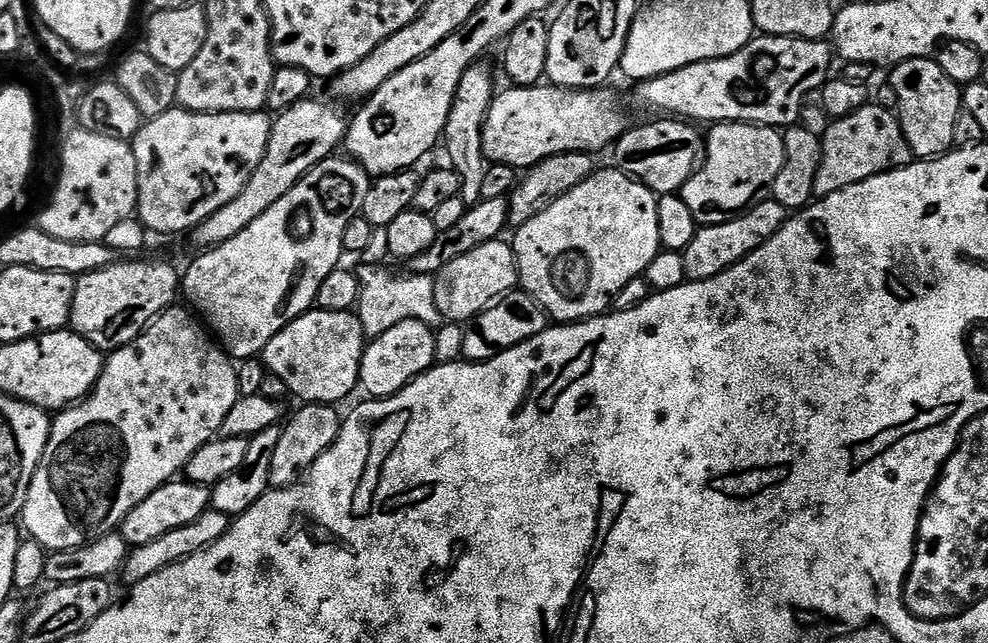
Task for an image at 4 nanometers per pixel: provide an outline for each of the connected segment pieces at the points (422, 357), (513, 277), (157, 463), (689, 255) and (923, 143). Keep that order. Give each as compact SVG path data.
M417 320L398 322L398 326L390 326L386 334L375 337L365 347L364 357L360 363L360 384L368 391L367 395L372 398L392 396L404 389L417 376L428 371L436 364L435 341L435 331Z
M507 239L491 240L486 246L478 246L462 254L462 258L454 258L450 266L442 266L442 270L434 277L434 303L437 304L441 317L448 322L471 322L481 316L487 308L491 308L501 296L507 296L518 284L516 271L516 255Z
M180 307L167 308L165 312L160 313L148 325L142 335L134 338L134 342L107 353L104 369L92 391L79 404L63 409L57 415L60 417L55 417L52 420L52 429L48 435L46 450L42 454L34 478L30 482L30 490L26 494L26 502L22 513L23 531L31 539L37 540L44 547L45 552L51 554L62 550L81 548L87 544L93 544L95 540L102 538L107 532L117 531L120 523L126 518L126 514L130 514L130 510L134 510L134 506L138 506L138 502L143 502L147 496L154 494L154 490L158 490L163 484L177 479L183 473L184 467L188 465L194 454L194 450L198 450L203 444L209 444L214 439L219 433L222 422L226 422L226 414L230 414L230 410L234 410L234 406L240 400L241 394L238 390L238 374L236 373L237 365L232 357L209 335L205 325L187 307L184 307L185 309Z
M764 198L730 222L697 227L694 242L690 242L690 246L686 246L683 252L688 280L705 280L722 274L751 252L758 250L758 246L774 238L774 234L778 234L778 230L782 230L782 226L788 221L789 215L789 209L783 208L776 200Z
M932 58L907 60L895 65L891 71L890 82L898 94L896 112L913 157L934 160L953 151L956 144L954 122L958 122L962 110L961 85L955 84Z

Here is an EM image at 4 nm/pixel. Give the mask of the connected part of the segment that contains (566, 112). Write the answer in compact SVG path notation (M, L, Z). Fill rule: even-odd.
M508 86L505 92L497 91L492 97L492 105L486 114L482 130L482 150L485 161L492 164L505 164L517 170L533 168L538 162L563 152L586 152L596 154L599 148L615 145L628 131L630 121L622 105L616 101L611 87L599 88L558 88L537 86L518 88Z

